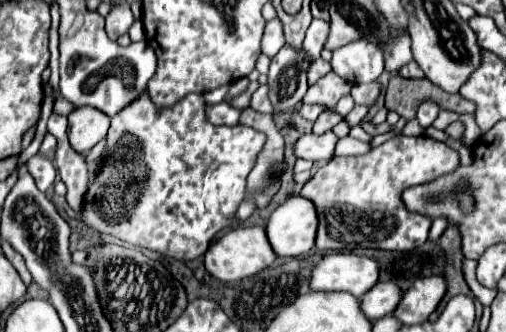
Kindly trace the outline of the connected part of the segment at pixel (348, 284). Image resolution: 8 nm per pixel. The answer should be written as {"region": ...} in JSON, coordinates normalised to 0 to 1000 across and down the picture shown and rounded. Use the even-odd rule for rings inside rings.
{"region":[[[650,762],[619,804],[611,870],[615,877],[686,877],[717,895],[749,846],[749,798],[729,774]]]}

